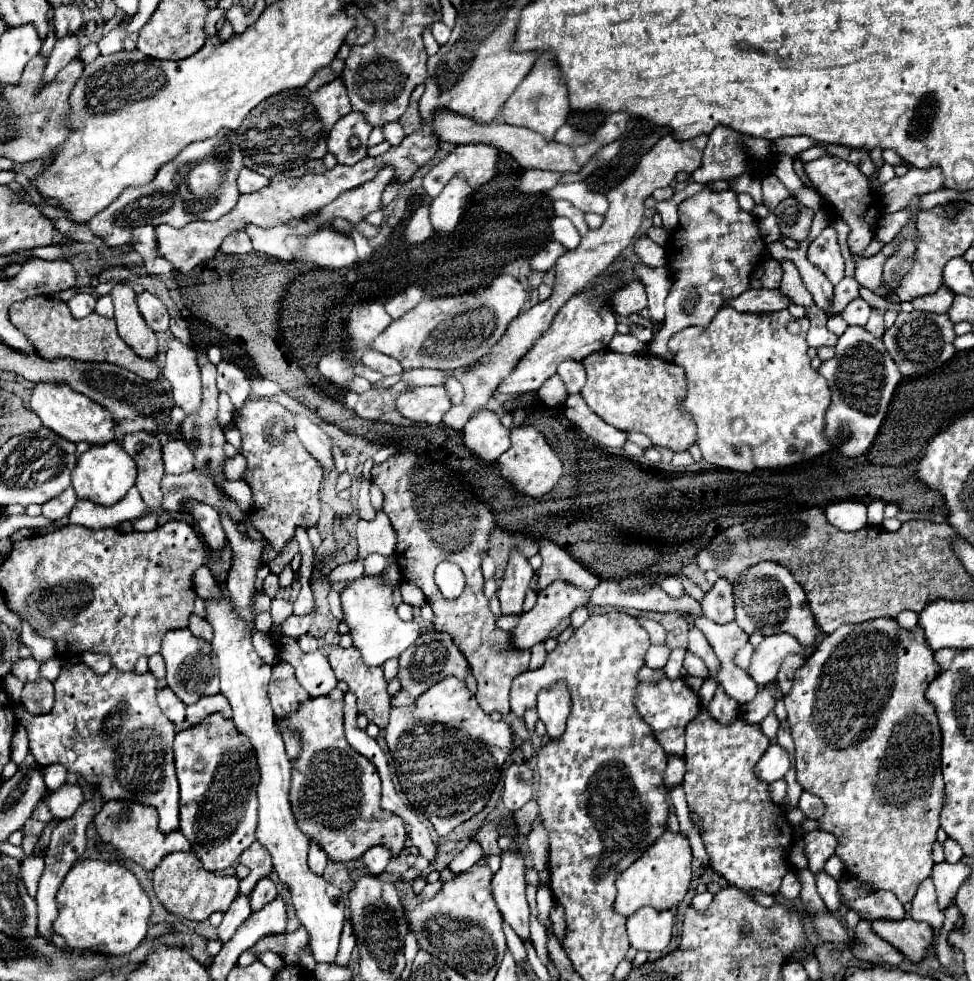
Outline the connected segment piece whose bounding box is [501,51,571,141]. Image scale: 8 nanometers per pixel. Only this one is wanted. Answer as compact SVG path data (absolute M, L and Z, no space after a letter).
M545 51L537 59L537 63L529 71L529 75L523 79L523 83L507 99L507 103L503 105L501 113L503 113L505 123L533 129L533 131L541 133L547 141L551 141L553 135L555 135L555 131L561 125L565 125L569 111L571 111L571 107L569 107L569 95L567 95L567 87L565 87L563 75L559 71L559 67L555 65L555 59L551 57L551 53Z

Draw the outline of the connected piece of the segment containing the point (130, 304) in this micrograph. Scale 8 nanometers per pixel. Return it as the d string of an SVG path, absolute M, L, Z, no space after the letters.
M117 283L111 293L115 303L115 321L117 331L121 339L141 357L155 357L157 355L157 337L153 331L149 331L147 323L141 319L137 311L137 295L135 291L125 283Z

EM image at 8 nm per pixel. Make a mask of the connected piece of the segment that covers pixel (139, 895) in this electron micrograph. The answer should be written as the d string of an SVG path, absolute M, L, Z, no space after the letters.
M81 859L77 861L67 877L63 879L57 895L57 919L53 921L53 931L65 939L65 943L73 951L99 951L105 955L125 955L131 953L145 937L149 915L151 915L151 903L147 893L141 889L135 875L117 863L97 861L97 859Z

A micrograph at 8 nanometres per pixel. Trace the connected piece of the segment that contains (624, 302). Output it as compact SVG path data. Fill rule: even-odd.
M641 279L629 281L625 287L615 291L615 297L611 297L613 309L619 315L639 313L643 307L647 307L647 289Z

